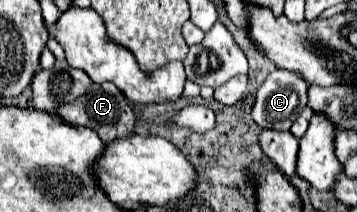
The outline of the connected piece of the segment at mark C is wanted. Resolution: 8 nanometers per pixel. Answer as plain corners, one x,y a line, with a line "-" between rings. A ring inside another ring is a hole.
284,69
272,71
260,85
254,103
252,119
262,129
290,131
290,125
306,109
308,85

